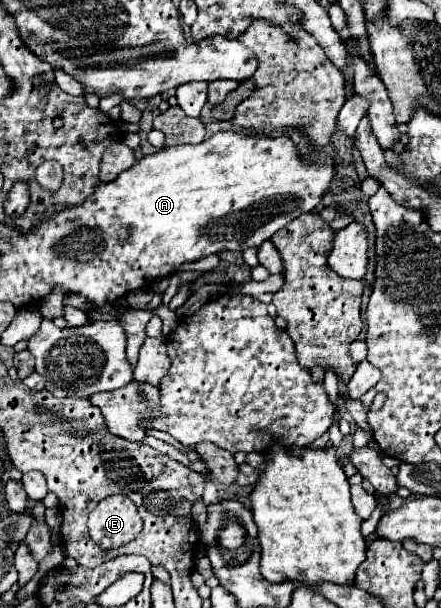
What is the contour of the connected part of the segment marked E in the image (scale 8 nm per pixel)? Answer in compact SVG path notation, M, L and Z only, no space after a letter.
M116 494L100 501L98 509L94 509L88 515L88 529L90 529L90 537L94 539L94 543L98 543L102 549L116 549L116 547L130 543L142 531L142 519L132 499L124 494Z

